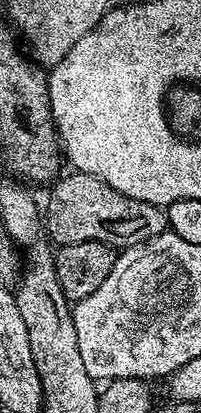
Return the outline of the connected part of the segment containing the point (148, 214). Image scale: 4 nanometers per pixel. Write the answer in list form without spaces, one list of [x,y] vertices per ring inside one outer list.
[[[72,171],[69,174],[69,177],[61,176],[51,186],[48,209],[46,205],[42,213],[47,236],[49,233],[57,246],[101,241],[123,251],[132,245],[146,243],[169,228],[168,214],[161,206],[122,195],[122,191],[89,173]]]

